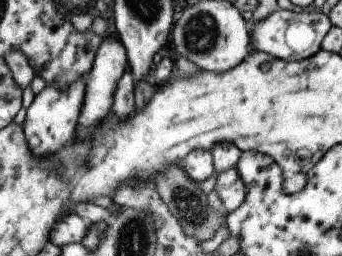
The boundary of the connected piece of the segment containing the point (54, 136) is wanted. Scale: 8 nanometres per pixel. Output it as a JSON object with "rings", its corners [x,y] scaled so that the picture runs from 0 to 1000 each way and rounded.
{"rings":[[[254,297],[222,313],[222,328],[211,328],[193,359],[152,332],[132,340],[120,363],[99,375],[96,398],[76,426],[67,504],[76,520],[82,570],[105,609],[111,602],[146,609],[164,586],[181,586],[181,570],[205,563],[219,543],[251,383]]]}

